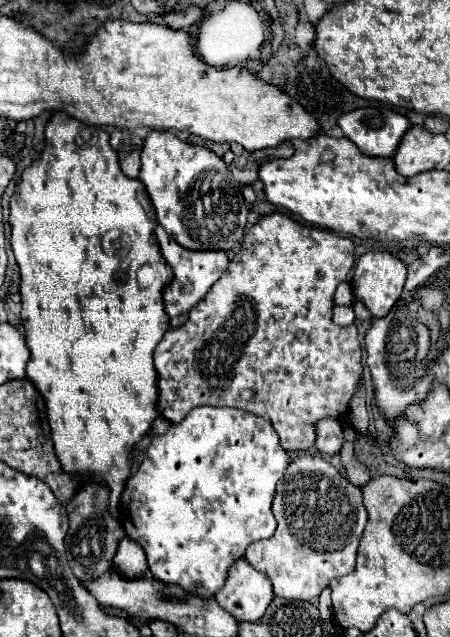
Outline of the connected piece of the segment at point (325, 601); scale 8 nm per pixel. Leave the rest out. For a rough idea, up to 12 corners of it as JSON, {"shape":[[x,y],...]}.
{"shape":[[329,588],[319,596],[321,620],[331,616],[331,596]]}

